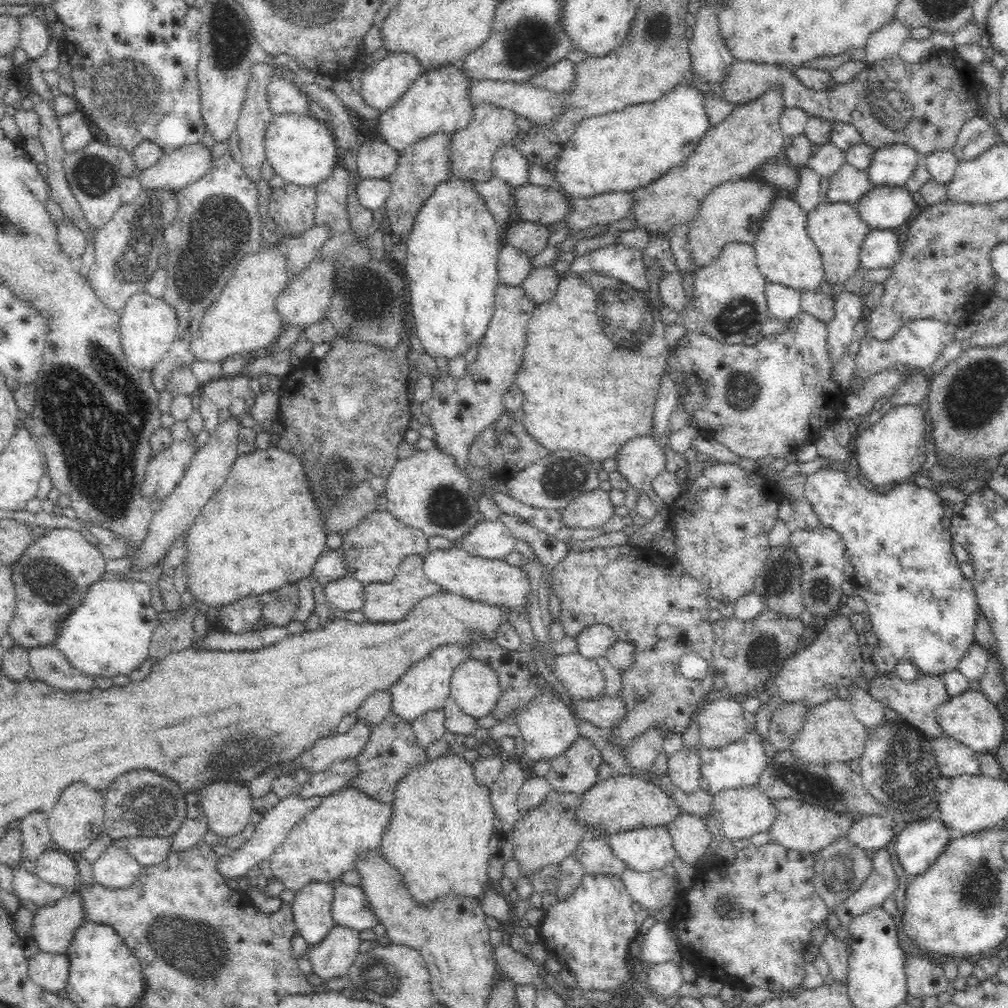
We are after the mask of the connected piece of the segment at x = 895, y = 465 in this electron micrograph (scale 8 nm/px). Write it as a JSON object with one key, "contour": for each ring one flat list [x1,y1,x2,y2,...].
{"contour":[[898,405,890,408,871,427,858,432,852,442,852,450,858,460,860,477,872,483,872,487,892,488,919,473,927,459,925,412,919,405]]}

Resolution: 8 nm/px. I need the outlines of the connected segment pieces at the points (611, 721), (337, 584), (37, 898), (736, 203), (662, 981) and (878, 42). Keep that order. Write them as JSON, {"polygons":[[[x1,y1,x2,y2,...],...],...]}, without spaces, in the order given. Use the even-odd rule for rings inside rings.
{"polygons":[[[618,695,613,697,600,697,592,700,576,700,572,697,574,714,584,721,588,721,602,730,614,729,620,724,620,718,624,718,626,709,624,700]],[[346,575,338,578,338,580,332,580,323,589,329,606,343,610,346,613,364,607,364,588,365,583]],[[22,867,13,870,12,882,13,893,20,900,20,906,24,906,26,900,31,900,38,907,53,905,68,893,64,887,52,885]],[[759,177,728,181,712,189,702,201,698,212,690,222,688,230,688,251,698,266,712,263,728,243,740,242,752,245,768,206,774,198,783,195,780,188,772,183,764,184]],[[674,961,653,964,648,970,647,985,662,998,677,996,684,983,682,966]],[[892,20,874,32,866,42,865,64,872,64,877,60,896,56,899,54,900,48,909,38,912,28,908,25]]]}

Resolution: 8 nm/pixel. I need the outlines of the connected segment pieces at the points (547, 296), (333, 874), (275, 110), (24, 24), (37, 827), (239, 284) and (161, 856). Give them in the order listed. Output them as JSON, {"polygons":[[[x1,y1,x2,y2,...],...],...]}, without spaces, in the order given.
{"polygons":[[[551,266,533,267,532,272,526,276,521,287,528,299,536,304,550,300,557,291,560,282,556,270]],[[348,787,334,794,323,797,320,804,317,804,314,808,312,808,312,810,310,810,310,812,308,812,308,814,304,814,304,816,302,816,302,818,296,822,296,824,288,833,288,836,285,838,285,841,269,856,273,876,281,880,285,888,288,888,288,890,291,890,294,893,296,891,300,891,304,885,307,885,311,882,330,883,335,879,340,879,340,876,344,873,344,871,355,870,355,862,357,861,357,858,362,851,380,849,386,826,388,826,388,822,390,822,390,819,392,818,392,812,392,803,376,801,376,799,360,791,360,789,354,789,354,787]],[[278,74,271,76,267,86,268,105,273,115,290,112,310,116,310,104,306,97,298,91,297,86,284,81]],[[29,13,20,17,19,22,21,25,19,46,26,51,30,60,35,61,42,57,48,48,47,26]],[[32,811,19,820,23,840,20,864,25,860,35,861,43,852,56,847,48,828,47,816,45,812]],[[266,247,250,253,240,260,240,264,236,266,234,274,224,286,223,291,206,311,198,332,192,338,192,342,190,342,190,351,194,355,194,360,222,361,234,355,246,354,252,350,267,347,278,339,286,328,284,328,282,317,278,315,276,298,279,297,279,294,288,286,291,280,284,258,275,248]],[[172,836,118,838,112,839,112,843,124,847,141,867,147,867,160,864,168,858]]]}

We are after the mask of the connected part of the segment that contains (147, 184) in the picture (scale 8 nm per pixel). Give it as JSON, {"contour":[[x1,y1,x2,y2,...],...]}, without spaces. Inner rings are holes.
{"contour":[[202,141,193,145,181,146,171,153,164,153,156,164,140,172,140,185,144,189,174,189,179,191,191,182,200,180,212,166,212,149,206,147]]}

